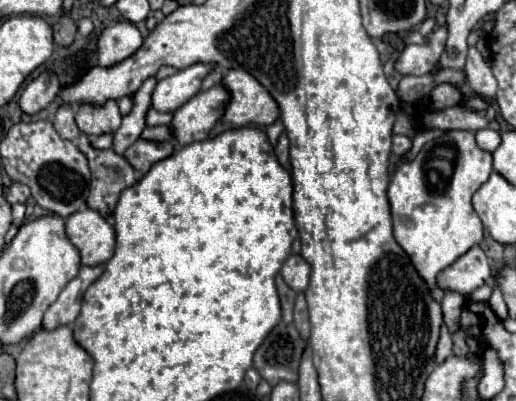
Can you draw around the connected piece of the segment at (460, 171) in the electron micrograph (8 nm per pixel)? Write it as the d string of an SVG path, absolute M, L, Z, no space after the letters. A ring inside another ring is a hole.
M458 129L428 141L410 163L398 167L390 181L388 201L392 207L394 237L410 255L420 277L428 281L436 301L444 297L436 289L436 275L484 237L482 221L472 209L472 195L488 181L490 173L492 153L476 145L474 131Z

